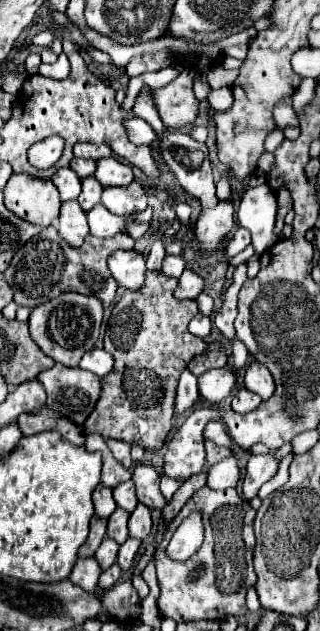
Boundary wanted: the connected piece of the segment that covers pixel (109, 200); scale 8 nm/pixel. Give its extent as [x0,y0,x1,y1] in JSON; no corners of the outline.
[101,181,147,215]

